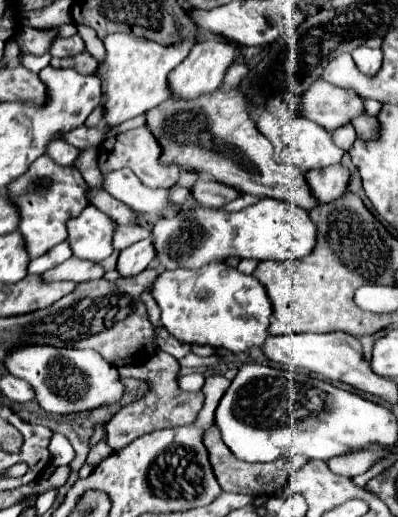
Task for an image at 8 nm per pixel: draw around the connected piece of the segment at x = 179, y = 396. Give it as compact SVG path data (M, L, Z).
M158 352L154 358L150 358L150 362L142 364L142 366L124 366L124 368L118 368L118 372L120 372L124 378L130 378L130 376L132 376L132 378L146 378L148 382L152 382L152 388L150 388L150 392L148 392L142 400L124 406L124 408L106 424L108 444L112 446L112 450L120 450L120 448L128 446L132 440L136 440L136 438L140 438L140 436L144 436L144 434L148 434L148 432L194 422L198 410L202 408L204 394L202 394L202 392L182 392L182 390L178 388L178 382L176 382L178 370L180 370L178 360L172 358L172 356L166 354L166 352Z

